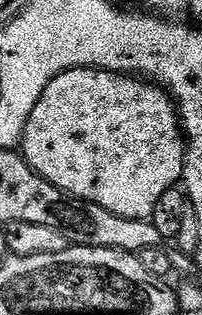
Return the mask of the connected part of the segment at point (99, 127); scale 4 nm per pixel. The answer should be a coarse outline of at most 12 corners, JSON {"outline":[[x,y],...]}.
{"outline":[[96,66],[43,90],[19,145],[119,216],[182,183],[160,83]]}

